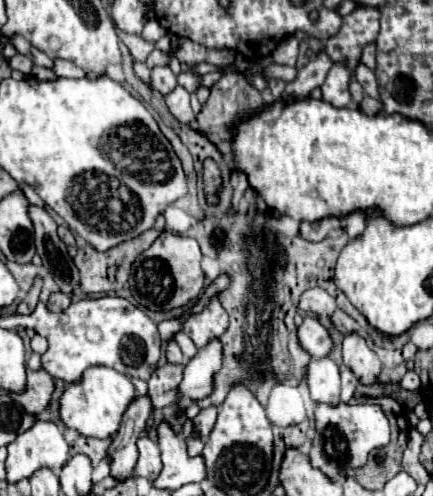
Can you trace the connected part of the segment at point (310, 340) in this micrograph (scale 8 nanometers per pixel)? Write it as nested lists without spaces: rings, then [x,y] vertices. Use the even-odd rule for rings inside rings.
[[[306,316],[298,326],[298,342],[312,358],[324,358],[332,348],[328,330],[314,316]]]

